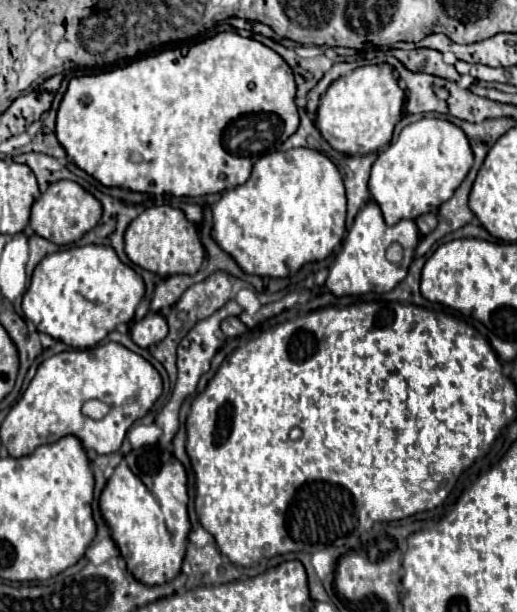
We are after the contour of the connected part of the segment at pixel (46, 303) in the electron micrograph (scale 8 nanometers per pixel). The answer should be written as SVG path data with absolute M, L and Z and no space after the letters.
M108 245L70 247L70 249L62 249L62 251L46 255L36 265L32 283L22 297L22 311L26 319L30 319L40 333L60 339L74 349L86 349L100 343L110 331L116 329L118 323L132 321L144 293L146 293L146 287L142 277L132 267L124 265L114 253L114 249L110 249Z

